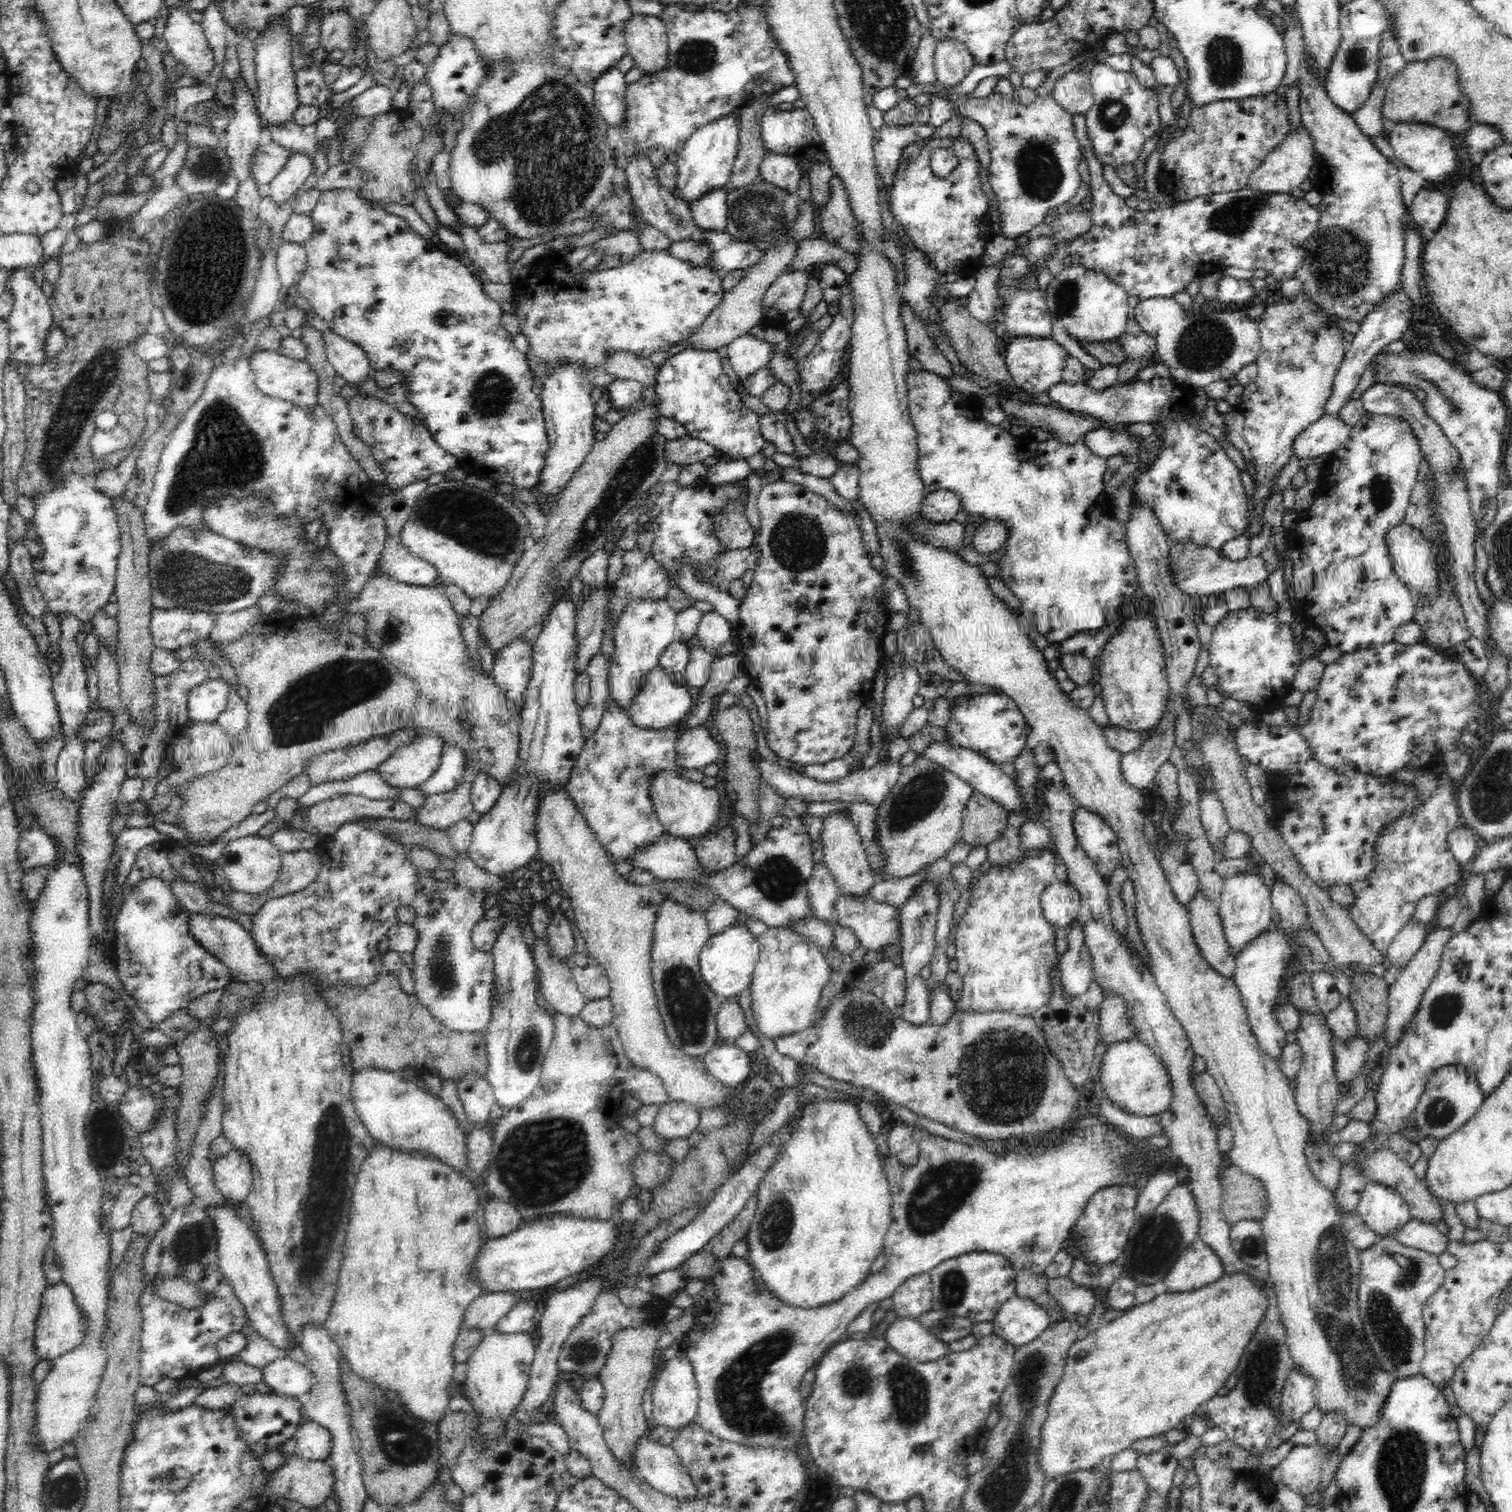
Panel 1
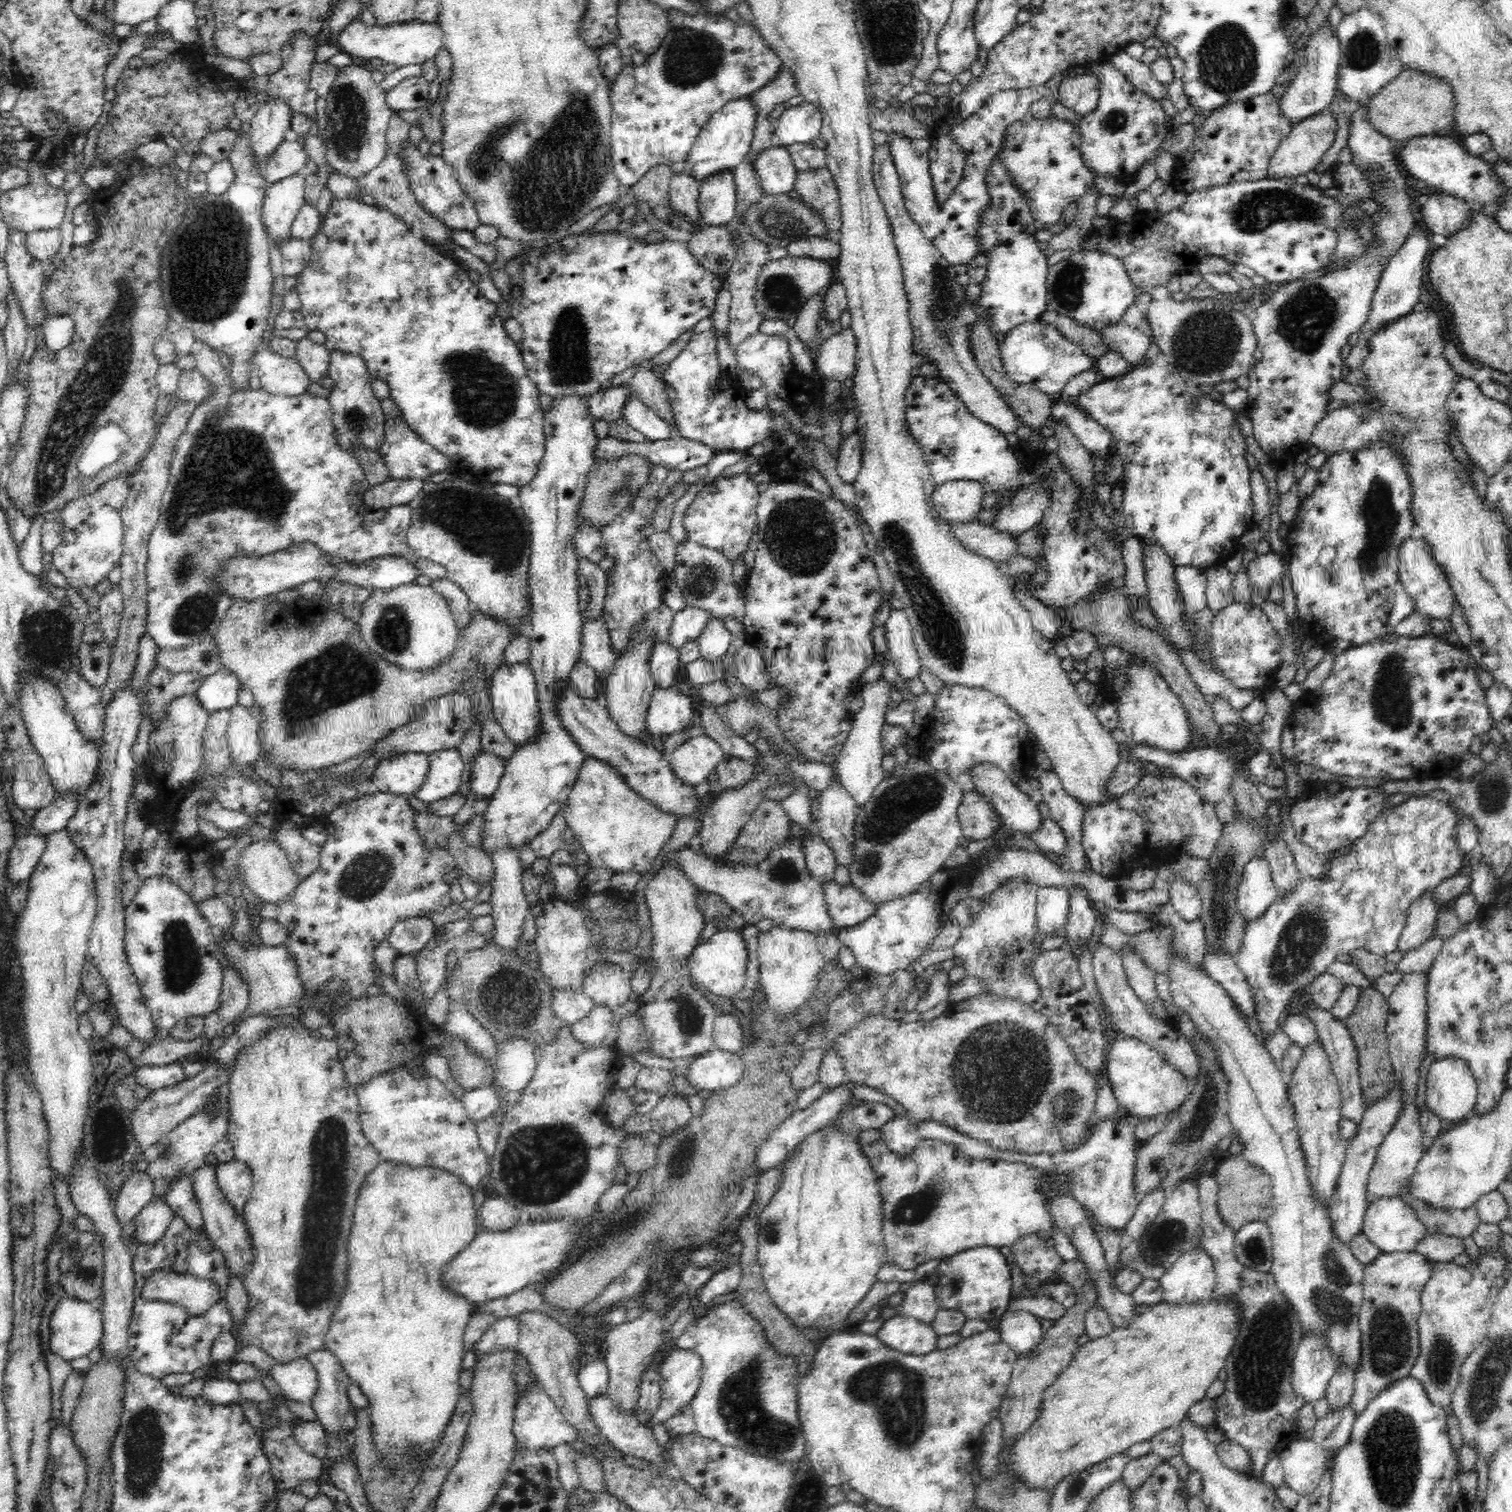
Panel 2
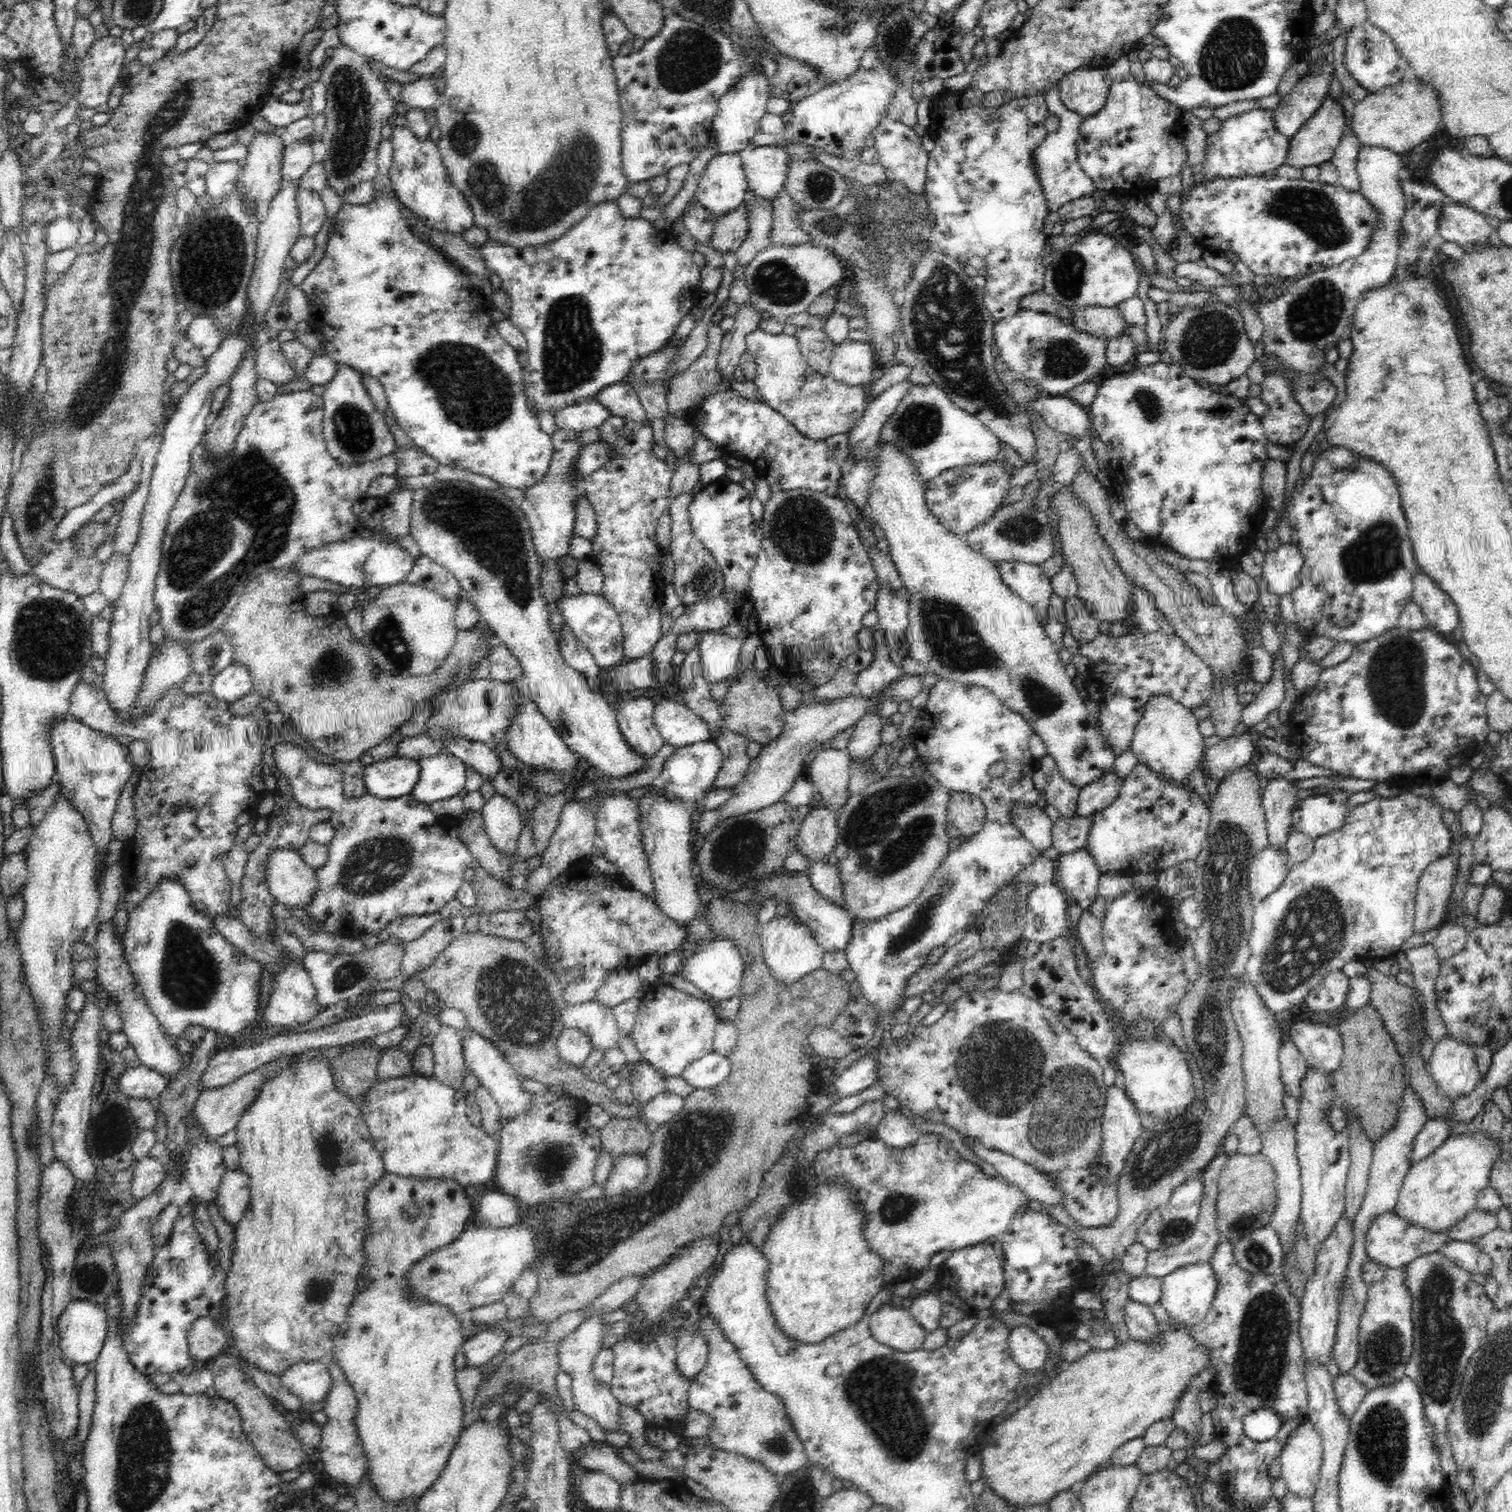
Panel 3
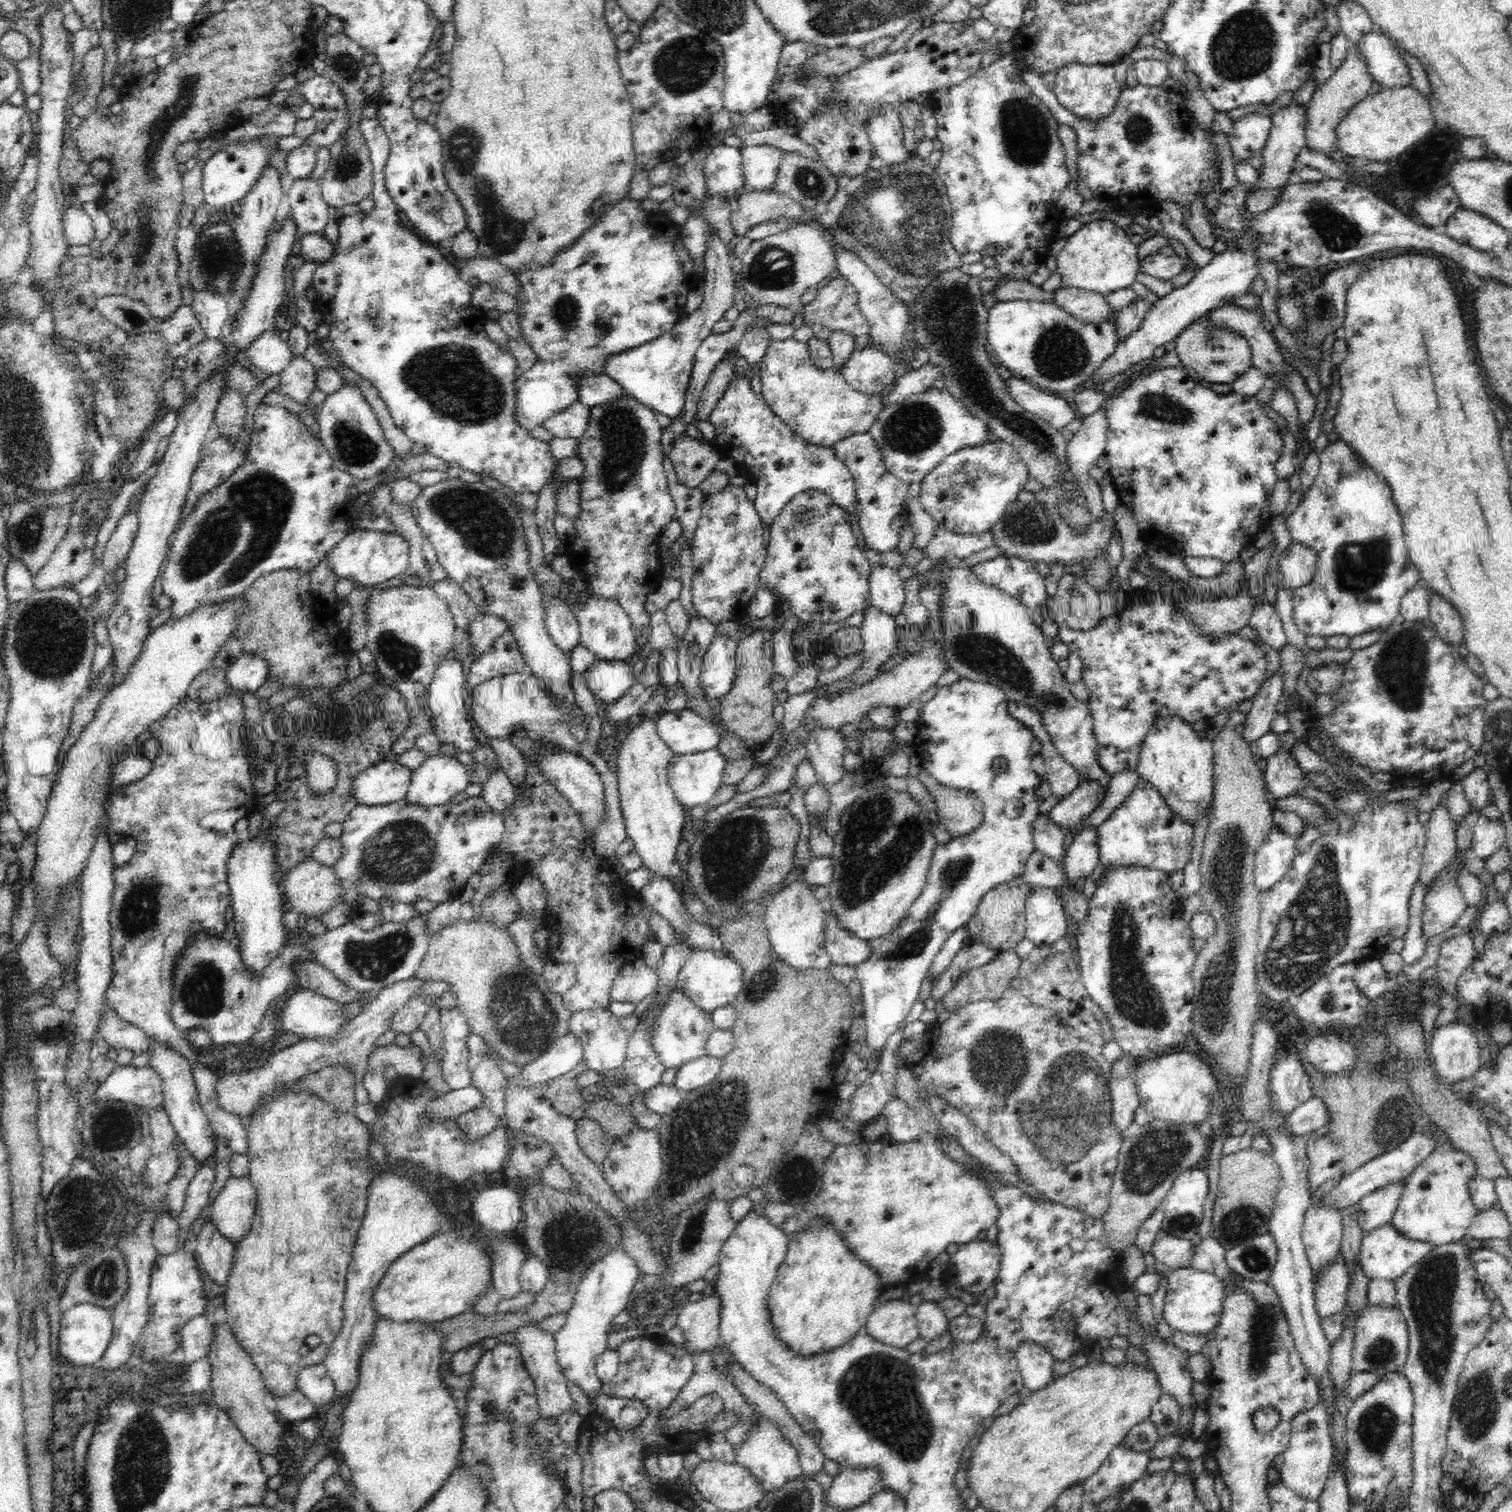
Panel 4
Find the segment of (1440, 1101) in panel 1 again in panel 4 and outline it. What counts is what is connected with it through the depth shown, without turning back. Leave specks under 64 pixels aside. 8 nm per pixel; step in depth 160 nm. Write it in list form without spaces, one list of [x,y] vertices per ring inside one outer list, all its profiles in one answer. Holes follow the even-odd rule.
[[[1462,1021],[1433,1029],[1428,1052],[1433,1068],[1450,1086],[1472,1078],[1481,1068],[1478,1038],[1471,1025]]]

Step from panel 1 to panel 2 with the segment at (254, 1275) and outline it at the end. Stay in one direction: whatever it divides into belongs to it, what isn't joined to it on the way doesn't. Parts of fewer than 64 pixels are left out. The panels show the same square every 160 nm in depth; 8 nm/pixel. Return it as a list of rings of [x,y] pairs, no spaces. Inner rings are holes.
[[[204,1162],[191,1173],[192,1186],[203,1215],[203,1239],[214,1243],[214,1246],[222,1251],[227,1269],[243,1280],[245,1272],[249,1271],[253,1257],[250,1238],[246,1222],[241,1215],[236,1213],[236,1210],[227,1202],[226,1197],[219,1189],[218,1181],[216,1181],[216,1166],[217,1164]]]

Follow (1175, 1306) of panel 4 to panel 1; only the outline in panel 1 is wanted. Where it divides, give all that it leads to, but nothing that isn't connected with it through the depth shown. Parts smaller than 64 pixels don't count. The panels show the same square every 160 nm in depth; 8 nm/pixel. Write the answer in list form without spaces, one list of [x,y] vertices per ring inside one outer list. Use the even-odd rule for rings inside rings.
[[[1197,1238],[1174,1261],[1163,1283],[1166,1292],[1192,1292],[1216,1282],[1224,1274],[1214,1249]]]

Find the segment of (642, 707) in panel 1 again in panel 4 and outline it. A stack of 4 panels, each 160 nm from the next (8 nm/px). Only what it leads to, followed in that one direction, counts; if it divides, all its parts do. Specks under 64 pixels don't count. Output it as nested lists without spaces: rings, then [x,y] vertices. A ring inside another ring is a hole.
[[[687,707],[657,713],[656,720],[659,738],[675,755],[712,750],[720,742],[719,728]]]

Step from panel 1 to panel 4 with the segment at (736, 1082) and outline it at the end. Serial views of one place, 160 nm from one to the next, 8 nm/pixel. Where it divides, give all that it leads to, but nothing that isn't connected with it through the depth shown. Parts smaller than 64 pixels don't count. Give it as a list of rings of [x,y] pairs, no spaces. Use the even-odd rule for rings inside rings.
[[[707,1054],[684,1064],[677,1070],[675,1087],[685,1095],[710,1084],[718,1078],[722,1064],[723,1059],[714,1058]]]

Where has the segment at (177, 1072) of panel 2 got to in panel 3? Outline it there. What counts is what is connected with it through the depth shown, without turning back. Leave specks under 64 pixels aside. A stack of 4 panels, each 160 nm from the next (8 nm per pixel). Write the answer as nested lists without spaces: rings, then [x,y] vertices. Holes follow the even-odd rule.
[[[146,1066],[128,1067],[116,1080],[118,1092],[128,1099],[157,1100],[170,1086],[170,1081]]]

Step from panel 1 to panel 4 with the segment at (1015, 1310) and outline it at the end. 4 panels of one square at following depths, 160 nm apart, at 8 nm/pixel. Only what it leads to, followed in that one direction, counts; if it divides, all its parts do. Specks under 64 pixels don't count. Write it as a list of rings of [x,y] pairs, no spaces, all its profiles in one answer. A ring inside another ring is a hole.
[[[1027,1341],[1020,1344],[1014,1353],[1023,1378],[1025,1393],[1040,1390],[1052,1382],[1054,1357],[1042,1345]]]

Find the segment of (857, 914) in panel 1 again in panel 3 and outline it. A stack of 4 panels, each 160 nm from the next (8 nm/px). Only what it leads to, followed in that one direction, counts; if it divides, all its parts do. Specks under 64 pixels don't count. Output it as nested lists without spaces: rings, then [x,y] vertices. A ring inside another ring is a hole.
[[[824,861],[815,862],[809,867],[808,877],[822,897],[843,908],[842,883],[835,866]]]

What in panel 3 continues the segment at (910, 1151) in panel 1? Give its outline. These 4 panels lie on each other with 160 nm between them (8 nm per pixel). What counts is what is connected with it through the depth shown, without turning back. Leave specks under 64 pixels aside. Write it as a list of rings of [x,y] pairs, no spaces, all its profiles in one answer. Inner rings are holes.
[[[888,1109],[873,1136],[893,1148],[908,1148],[916,1144],[921,1132],[914,1126],[913,1119],[904,1116],[899,1110]]]

